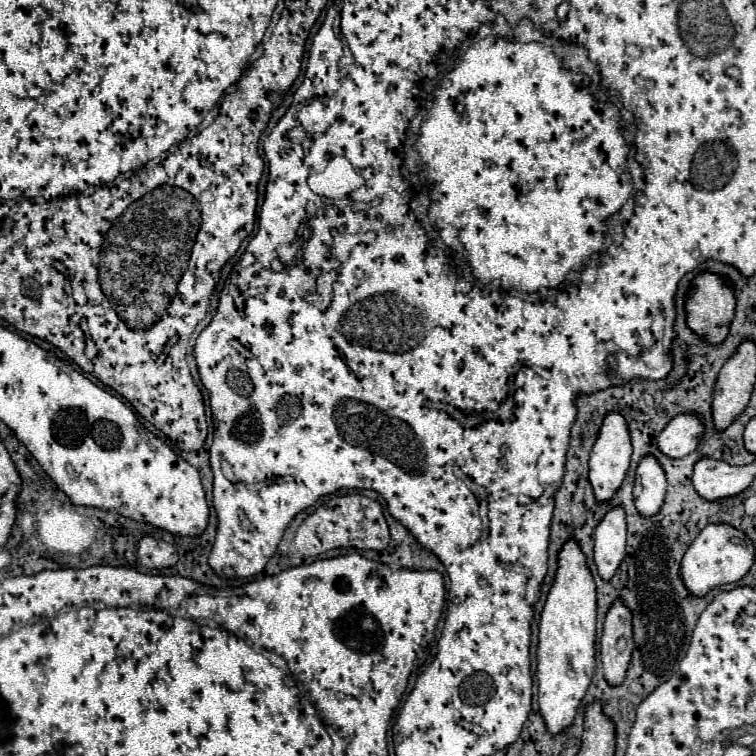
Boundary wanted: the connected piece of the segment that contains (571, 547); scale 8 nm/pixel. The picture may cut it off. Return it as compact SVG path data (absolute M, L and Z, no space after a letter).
M566 544L558 556L558 572L540 616L538 634L538 706L550 736L572 726L596 668L596 584L578 544Z

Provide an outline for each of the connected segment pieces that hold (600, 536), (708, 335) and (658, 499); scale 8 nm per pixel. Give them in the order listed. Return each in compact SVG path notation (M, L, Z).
M612 508L594 534L594 562L604 582L616 574L626 550L626 516L622 508Z
M698 274L688 294L688 326L712 344L722 344L734 318L734 290L716 274Z
M644 456L636 470L634 504L640 516L656 516L664 504L666 476L654 456Z

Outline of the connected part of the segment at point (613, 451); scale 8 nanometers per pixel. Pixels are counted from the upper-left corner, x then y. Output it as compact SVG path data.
M610 412L610 416L606 416L602 424L602 432L590 454L590 484L598 502L610 502L616 490L622 486L622 480L630 466L630 454L632 454L632 444L630 444L626 420L618 416L618 412Z

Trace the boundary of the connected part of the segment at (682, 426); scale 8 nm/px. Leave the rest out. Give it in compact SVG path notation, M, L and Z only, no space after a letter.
M676 416L658 436L658 448L668 458L684 458L696 450L702 438L698 416Z

